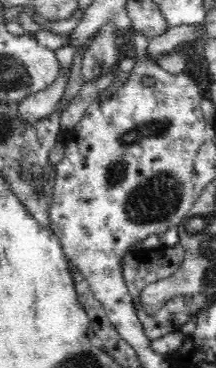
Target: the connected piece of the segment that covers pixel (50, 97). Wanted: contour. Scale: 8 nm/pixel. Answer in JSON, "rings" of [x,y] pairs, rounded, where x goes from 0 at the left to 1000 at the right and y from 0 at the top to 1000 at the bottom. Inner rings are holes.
{"rings":[[[273,193],[264,215],[231,234],[199,247],[130,258],[83,280],[93,315],[125,340],[208,323],[208,313],[236,313],[264,296],[264,285],[282,280],[301,231],[310,231],[310,209]]]}

